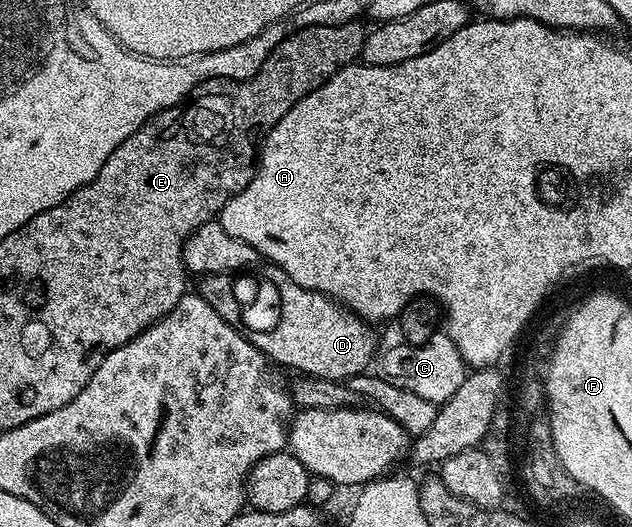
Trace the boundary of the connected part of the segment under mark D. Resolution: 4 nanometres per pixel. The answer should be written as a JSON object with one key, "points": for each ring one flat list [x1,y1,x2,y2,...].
{"points":[[266,265,262,279,273,285,279,296,279,316,271,328,251,328,241,311,240,328,257,349,277,363,306,376,343,382,362,375,377,352,372,328,356,313,343,309,328,296,299,286,277,265]]}

